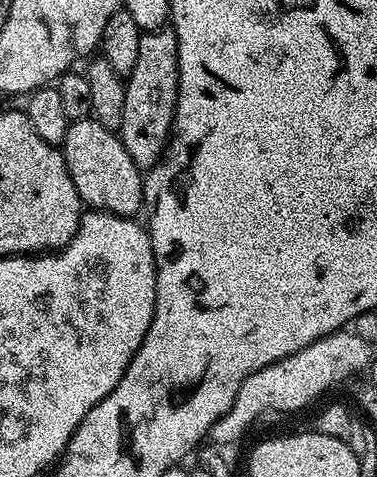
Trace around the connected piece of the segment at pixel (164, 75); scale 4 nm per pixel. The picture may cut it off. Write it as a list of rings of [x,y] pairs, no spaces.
[[[161,28],[141,33],[138,61],[126,75],[124,84],[126,104],[122,104],[122,124],[118,133],[126,152],[130,152],[130,160],[134,160],[134,164],[142,172],[157,166],[168,148],[176,121],[179,75],[178,40],[175,30]]]

